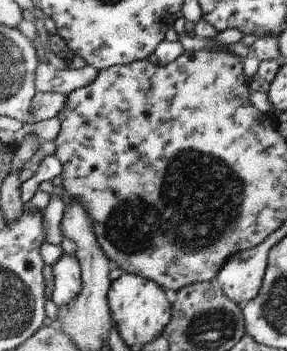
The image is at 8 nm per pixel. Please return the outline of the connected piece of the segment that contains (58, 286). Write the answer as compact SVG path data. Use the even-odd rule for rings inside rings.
M63 252L61 259L53 266L55 290L52 301L57 307L67 307L77 300L82 292L82 267L75 255Z

